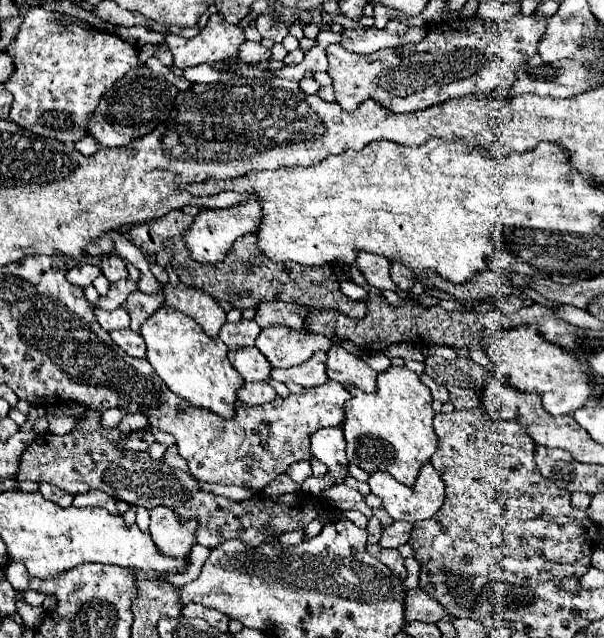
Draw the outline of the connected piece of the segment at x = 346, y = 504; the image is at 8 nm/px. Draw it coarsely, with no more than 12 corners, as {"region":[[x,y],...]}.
{"region":[[347,485],[323,491],[327,503],[341,511],[357,509],[373,515],[359,491]]}

